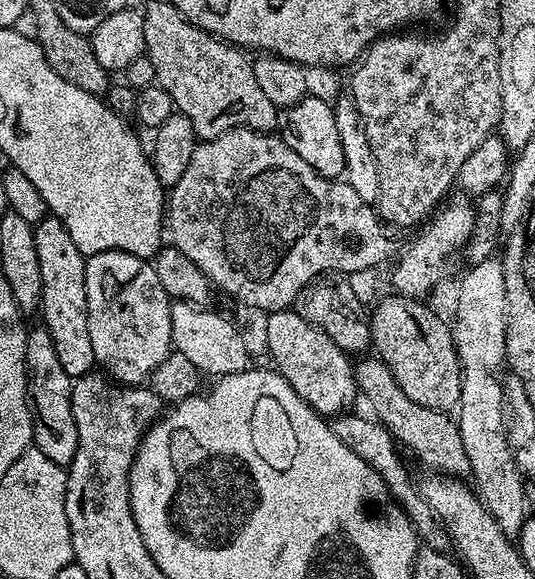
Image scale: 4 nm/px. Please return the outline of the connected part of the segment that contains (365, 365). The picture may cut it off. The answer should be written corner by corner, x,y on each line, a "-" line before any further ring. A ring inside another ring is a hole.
358,357
353,375
357,381
360,397
369,401
374,417
392,434
396,443
403,446
405,444
420,462
434,473
460,478
470,475
471,466
465,453
458,423
446,411
425,408
421,404
416,404
415,400
410,400
403,393
403,388
395,384
395,376
391,376
391,368
387,368
382,358

